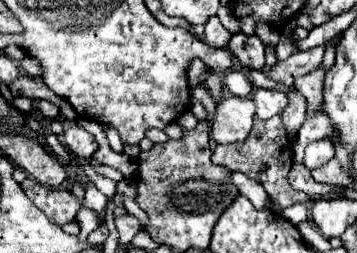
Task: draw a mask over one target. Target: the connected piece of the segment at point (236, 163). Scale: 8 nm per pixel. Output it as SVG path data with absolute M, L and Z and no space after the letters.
M275 116L271 120L255 118L247 140L241 140L239 144L227 144L227 146L219 144L213 150L213 162L231 168L231 172L243 172L245 176L261 182L263 188L267 190L269 198L273 202L277 202L281 208L309 200L309 196L305 192L293 190L287 182L287 174L291 170L291 142L289 142L287 134L283 132L281 116Z

